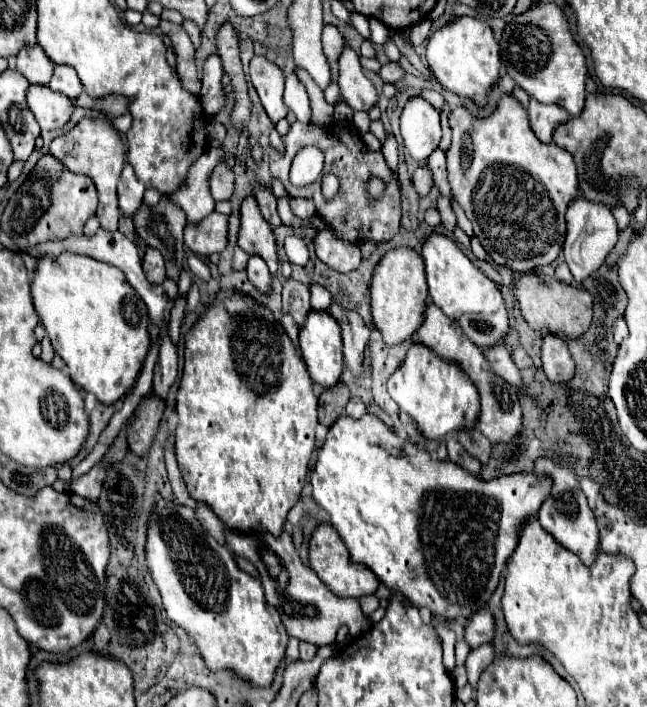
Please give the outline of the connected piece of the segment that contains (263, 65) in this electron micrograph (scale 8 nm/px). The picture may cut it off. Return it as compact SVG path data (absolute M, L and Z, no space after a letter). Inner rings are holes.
M252 57L250 61L250 79L252 85L258 91L258 97L268 113L268 117L272 119L272 123L278 123L280 119L284 119L288 115L288 107L284 105L284 73L270 63L264 57Z

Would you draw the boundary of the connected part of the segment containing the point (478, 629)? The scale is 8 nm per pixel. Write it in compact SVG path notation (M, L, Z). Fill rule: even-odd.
M486 607L476 611L468 621L464 637L470 647L490 643L494 639L494 615Z

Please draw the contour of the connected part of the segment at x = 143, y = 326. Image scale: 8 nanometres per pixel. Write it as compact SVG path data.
M62 253L58 259L42 257L38 259L38 269L32 279L32 299L42 325L48 331L52 347L64 359L70 379L78 387L96 395L96 399L104 405L112 405L134 387L150 349L150 317L144 301L128 285L124 273L118 267L78 253Z

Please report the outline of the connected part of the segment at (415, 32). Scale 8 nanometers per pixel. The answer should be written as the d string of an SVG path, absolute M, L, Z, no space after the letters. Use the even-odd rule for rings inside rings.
M424 19L424 21L416 23L414 27L410 27L410 35L408 35L410 45L418 47L418 45L422 45L422 43L426 41L426 37L428 37L428 33L430 33L430 23L432 23L430 19Z

